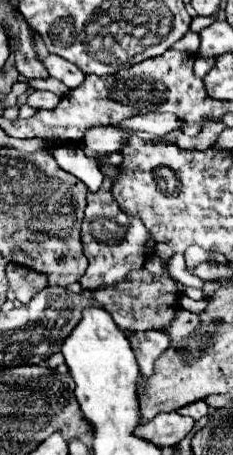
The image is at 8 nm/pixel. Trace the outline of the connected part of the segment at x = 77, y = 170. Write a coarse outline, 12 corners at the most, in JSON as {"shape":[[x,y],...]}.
{"shape":[[63,144],[49,154],[63,170],[83,180],[91,192],[103,176],[83,148]]}

